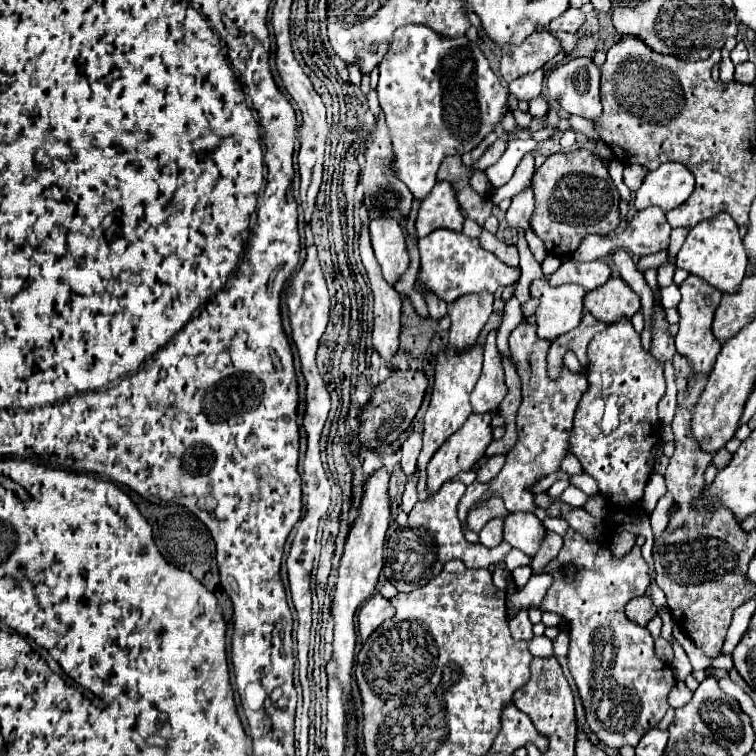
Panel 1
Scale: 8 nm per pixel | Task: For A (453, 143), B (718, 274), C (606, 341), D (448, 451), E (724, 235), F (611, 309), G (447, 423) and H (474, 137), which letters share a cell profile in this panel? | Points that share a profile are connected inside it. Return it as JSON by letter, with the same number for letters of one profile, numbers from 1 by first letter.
{"A":1,"B":2,"C":3,"D":4,"E":2,"F":5,"G":6,"H":1}

